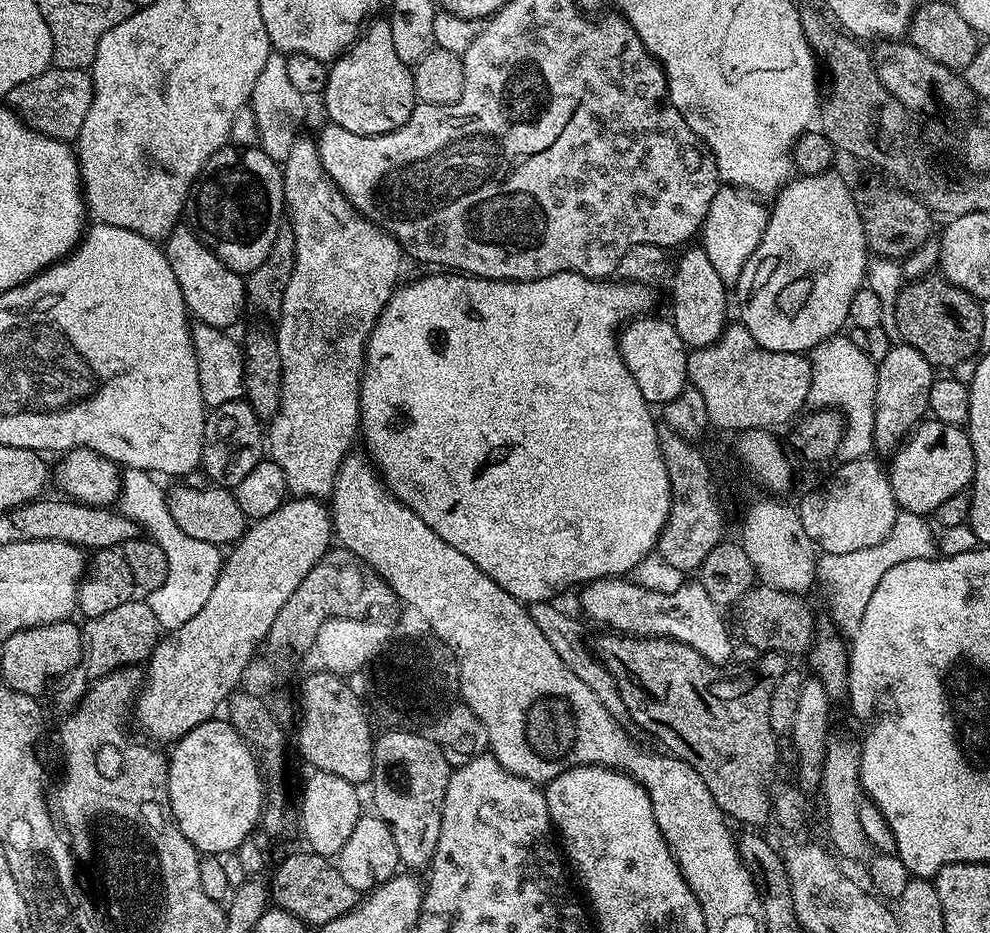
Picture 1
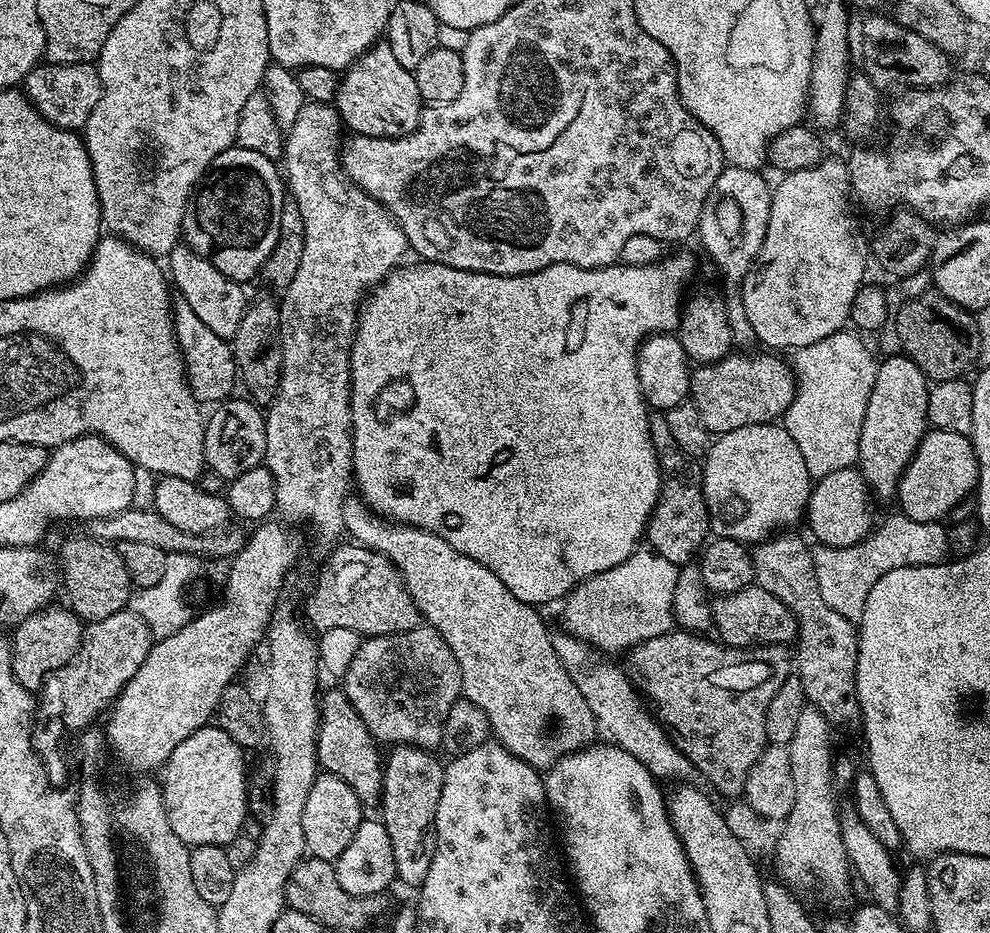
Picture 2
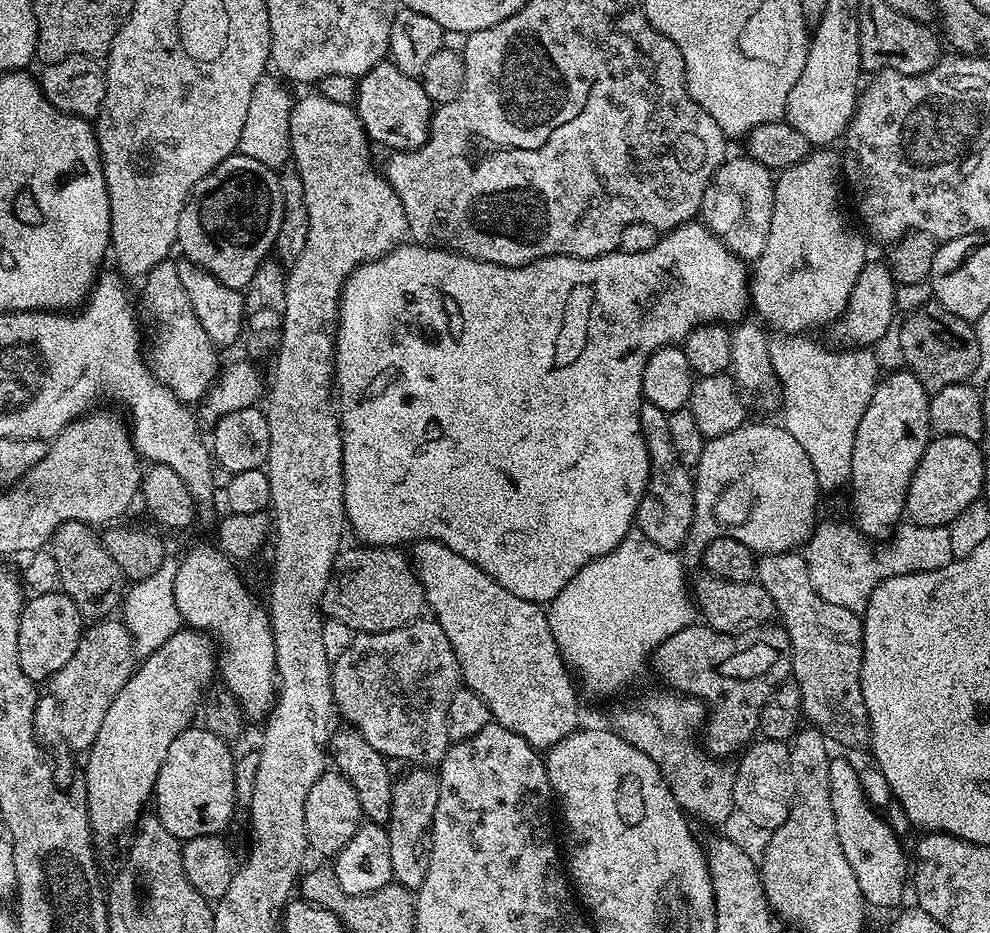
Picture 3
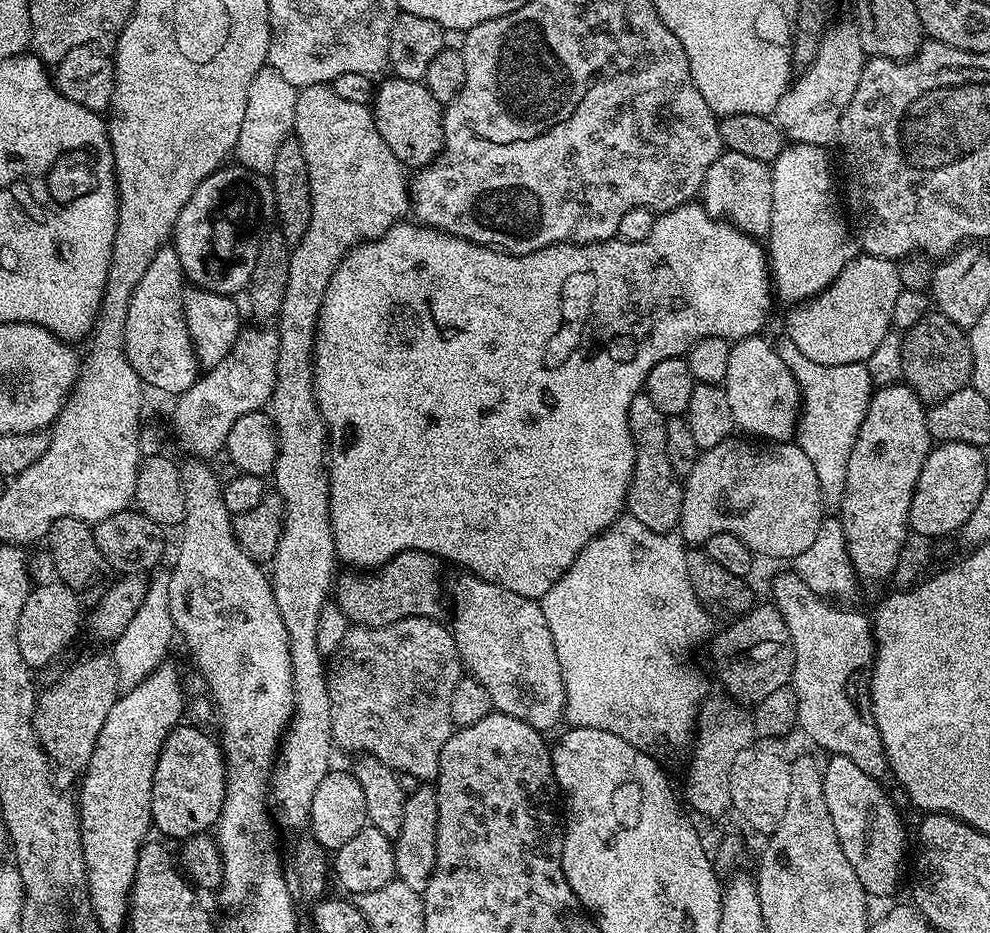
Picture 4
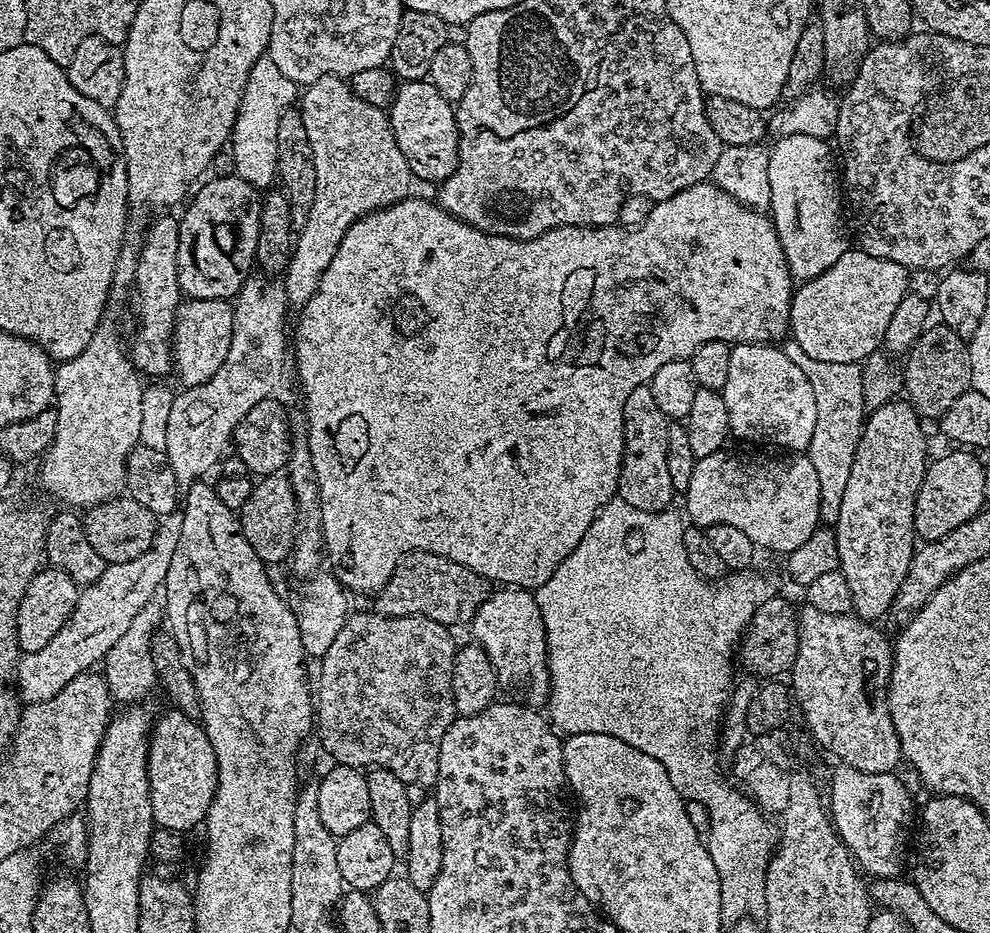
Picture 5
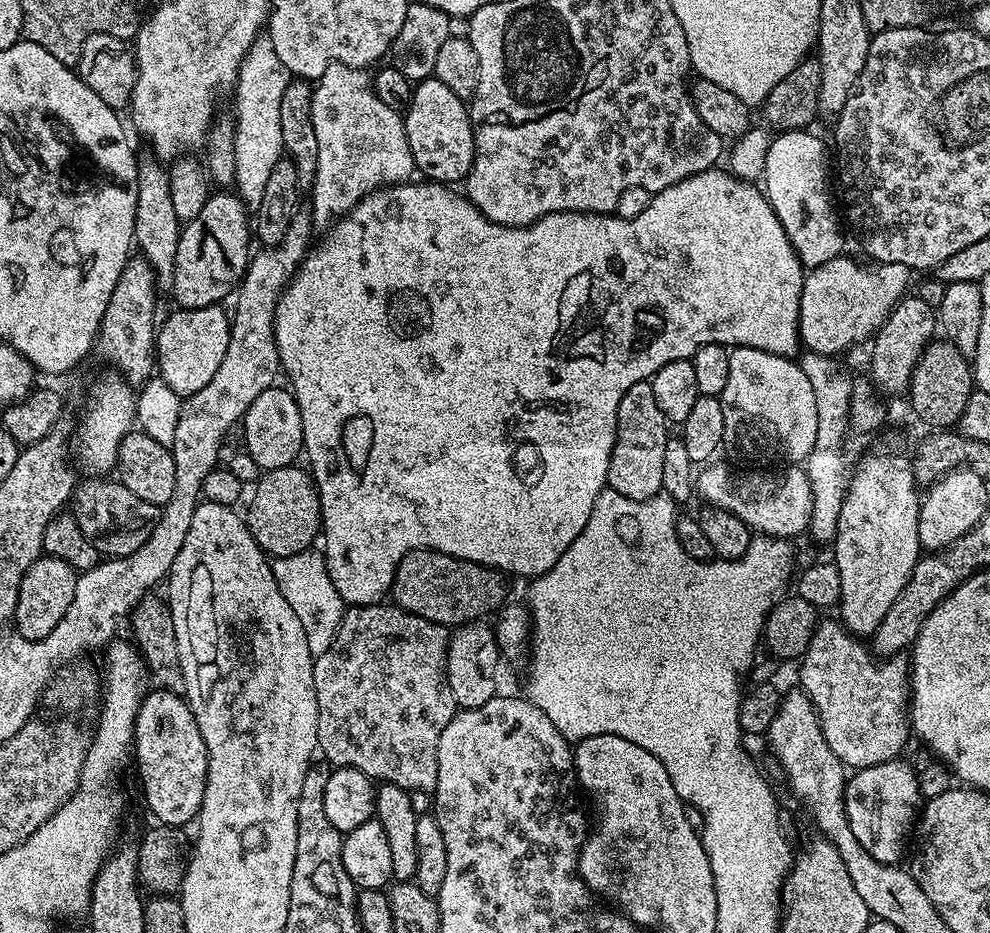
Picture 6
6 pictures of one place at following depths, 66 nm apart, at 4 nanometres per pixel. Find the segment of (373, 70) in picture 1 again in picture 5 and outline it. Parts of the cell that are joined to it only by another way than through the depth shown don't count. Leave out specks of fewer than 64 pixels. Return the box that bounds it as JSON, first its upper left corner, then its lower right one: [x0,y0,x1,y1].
[386,80,460,182]

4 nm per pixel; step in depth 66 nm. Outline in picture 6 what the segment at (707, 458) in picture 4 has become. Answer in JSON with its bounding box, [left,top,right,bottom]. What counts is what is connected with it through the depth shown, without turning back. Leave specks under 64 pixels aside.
[696,462,812,539]

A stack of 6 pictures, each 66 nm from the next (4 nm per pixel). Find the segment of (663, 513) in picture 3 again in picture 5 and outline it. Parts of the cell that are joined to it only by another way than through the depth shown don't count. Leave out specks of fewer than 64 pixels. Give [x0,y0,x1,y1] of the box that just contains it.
[616,384,674,512]

